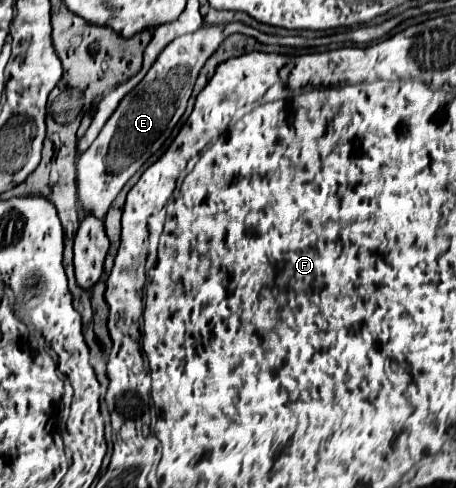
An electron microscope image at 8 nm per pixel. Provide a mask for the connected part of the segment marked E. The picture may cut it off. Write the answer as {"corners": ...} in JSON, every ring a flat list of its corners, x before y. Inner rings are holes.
{"corners":[[243,23,203,25,195,33,177,37,161,51,161,55,157,57,149,73,143,77,143,81,121,99,119,107,105,123,99,137,77,159,77,197,83,211,93,211,101,219,105,217,109,205,123,189,123,185,173,133,173,129,185,113,187,101,193,91,193,83,201,67,215,53,221,41,233,33,245,33,249,37,259,39,259,31]]}

